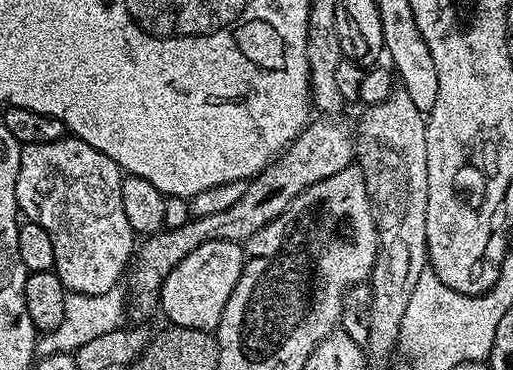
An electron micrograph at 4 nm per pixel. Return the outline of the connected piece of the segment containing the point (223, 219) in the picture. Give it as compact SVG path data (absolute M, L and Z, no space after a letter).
M342 116L315 117L298 133L298 139L291 142L258 177L247 181L244 196L230 208L202 217L191 217L189 222L180 224L180 228L163 228L157 234L149 235L143 241L146 243L137 247L136 257L131 261L124 278L124 286L126 284L125 289L128 291L129 321L146 324L154 313L159 313L164 280L172 268L176 268L176 264L188 256L188 252L200 248L200 244L205 242L249 242L252 236L256 236L256 232L260 232L260 228L276 220L276 216L280 216L280 212L284 212L288 204L300 196L300 192L351 166L355 161L355 127L351 123L349 126L344 119Z

